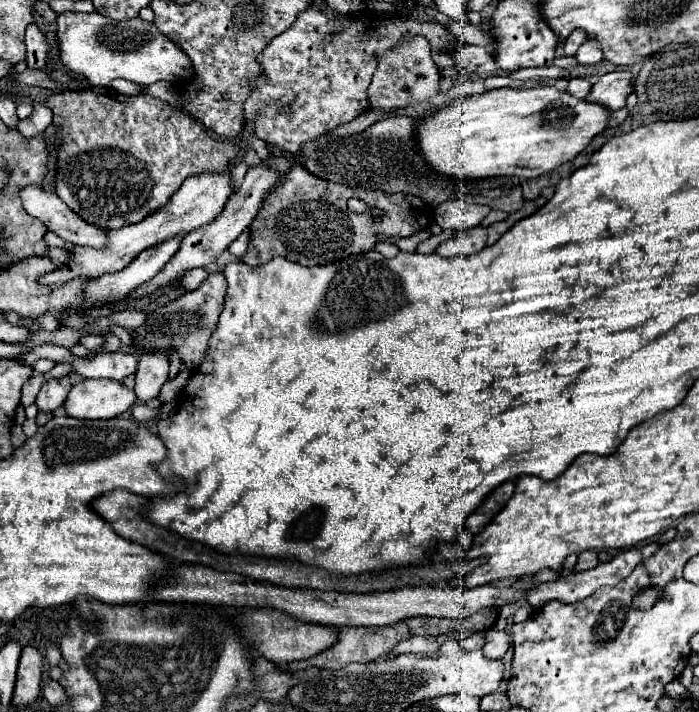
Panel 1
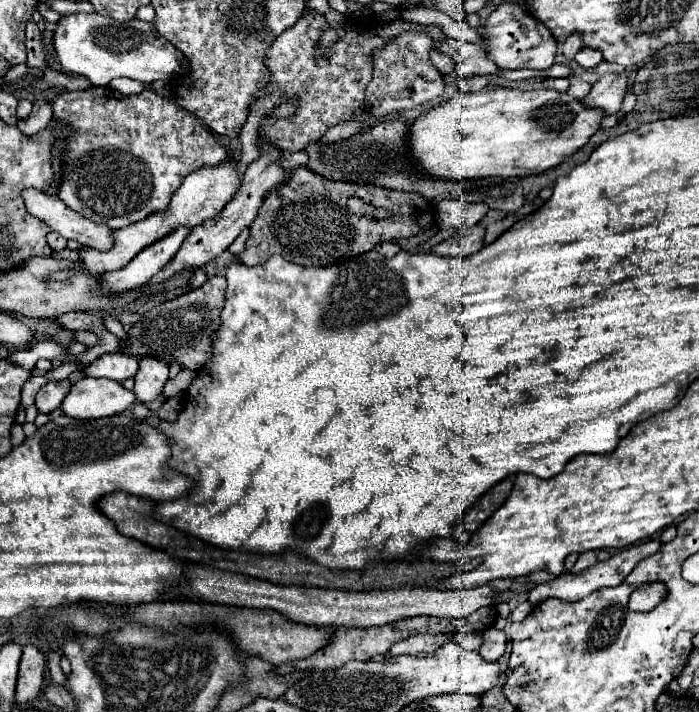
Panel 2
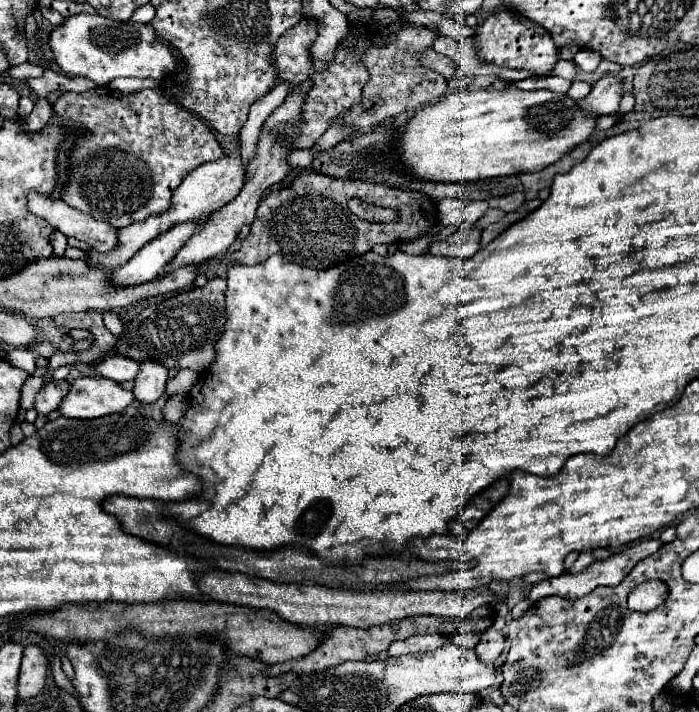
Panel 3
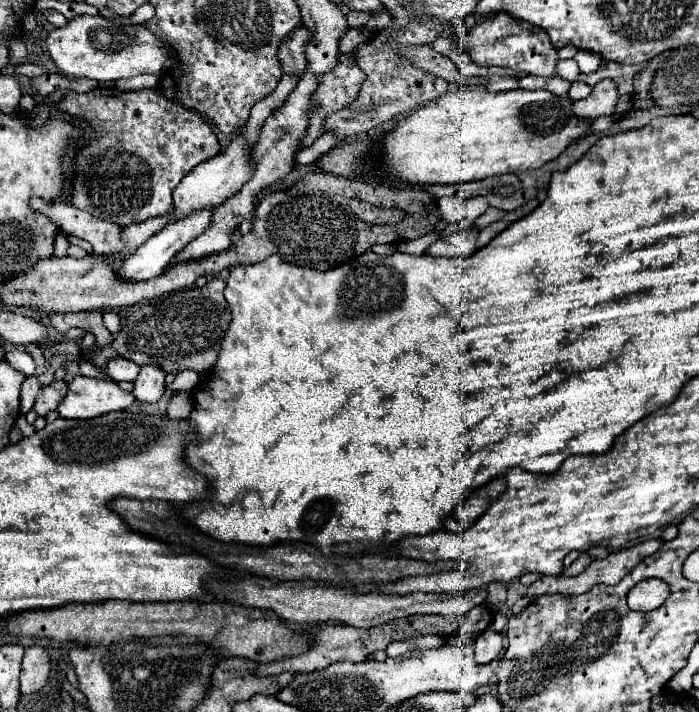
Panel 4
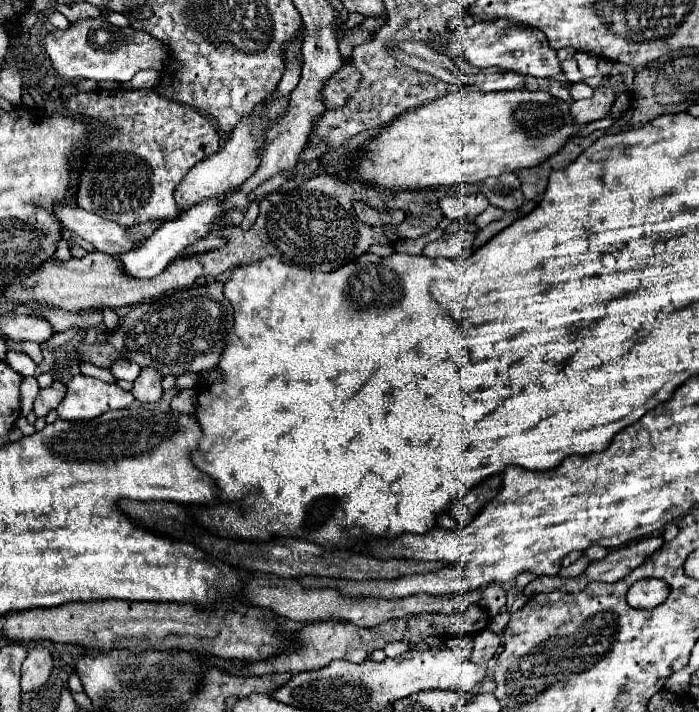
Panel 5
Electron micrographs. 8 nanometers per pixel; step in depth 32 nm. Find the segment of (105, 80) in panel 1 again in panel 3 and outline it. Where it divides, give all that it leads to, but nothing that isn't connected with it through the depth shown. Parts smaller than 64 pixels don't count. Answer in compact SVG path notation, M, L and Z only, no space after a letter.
M76 14L64 18L64 24L50 36L50 48L64 74L90 78L98 86L120 76L162 80L180 64L180 54L176 52L174 56L174 48L166 40L160 40L150 24L116 22L100 14Z

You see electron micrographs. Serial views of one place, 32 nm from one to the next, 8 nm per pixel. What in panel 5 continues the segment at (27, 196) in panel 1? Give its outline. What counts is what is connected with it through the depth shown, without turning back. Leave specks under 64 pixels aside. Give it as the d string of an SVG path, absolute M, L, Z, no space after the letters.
M56 204L52 208L52 214L56 220L60 220L64 230L70 230L72 234L88 240L94 250L120 256L124 252L130 252L134 248L132 240L128 238L128 228L114 224L110 220L104 220L100 216L94 216L92 212L86 212L78 206L66 206Z

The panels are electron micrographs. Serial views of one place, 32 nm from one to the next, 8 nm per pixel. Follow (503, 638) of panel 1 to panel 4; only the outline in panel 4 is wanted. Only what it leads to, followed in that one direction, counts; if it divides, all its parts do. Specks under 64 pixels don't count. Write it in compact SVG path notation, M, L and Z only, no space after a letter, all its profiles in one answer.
M488 628L486 632L482 632L474 644L474 652L476 652L476 662L480 664L490 664L498 658L502 650L502 634L494 632L492 628Z

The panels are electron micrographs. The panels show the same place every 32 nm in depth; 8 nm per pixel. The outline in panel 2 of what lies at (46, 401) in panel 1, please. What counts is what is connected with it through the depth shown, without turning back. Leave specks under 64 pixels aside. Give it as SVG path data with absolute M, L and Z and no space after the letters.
M50 380L48 384L44 384L40 388L40 392L36 394L36 408L38 408L38 412L50 414L52 410L60 408L62 400L70 392L70 386L72 384L68 380Z

